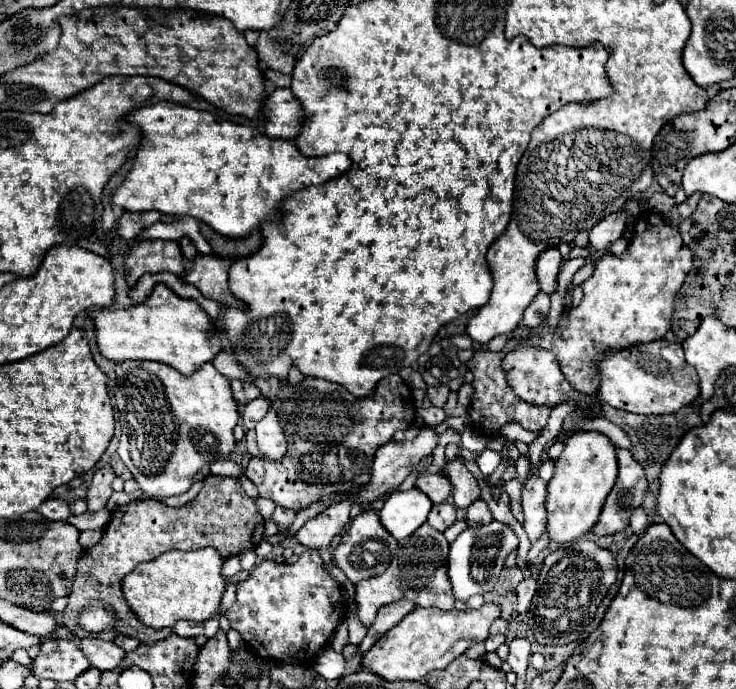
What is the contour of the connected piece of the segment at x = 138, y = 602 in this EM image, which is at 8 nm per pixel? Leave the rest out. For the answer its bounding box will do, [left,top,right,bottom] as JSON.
[123,548,225,628]

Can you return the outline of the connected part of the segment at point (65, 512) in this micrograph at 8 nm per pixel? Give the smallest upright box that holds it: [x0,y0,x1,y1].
[37,498,73,522]

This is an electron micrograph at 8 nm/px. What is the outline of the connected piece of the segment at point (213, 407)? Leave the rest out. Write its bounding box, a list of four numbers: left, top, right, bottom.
[115,360,239,498]

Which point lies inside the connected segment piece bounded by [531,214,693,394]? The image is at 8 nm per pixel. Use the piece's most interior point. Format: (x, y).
(629, 298)

